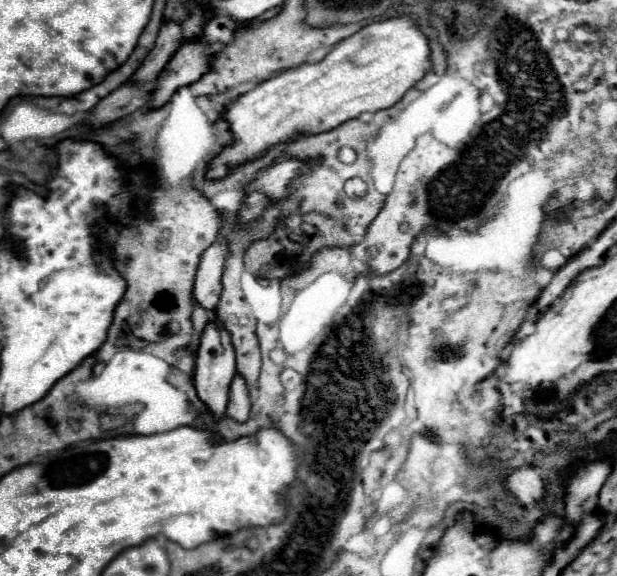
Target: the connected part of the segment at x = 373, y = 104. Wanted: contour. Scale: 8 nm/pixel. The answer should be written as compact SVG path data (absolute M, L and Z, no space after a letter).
M409 18L369 24L357 34L341 40L323 60L287 68L225 106L221 118L229 124L233 140L207 164L205 176L209 180L221 180L233 168L265 156L269 148L281 142L329 132L363 112L389 108L399 102L427 70L427 38Z

